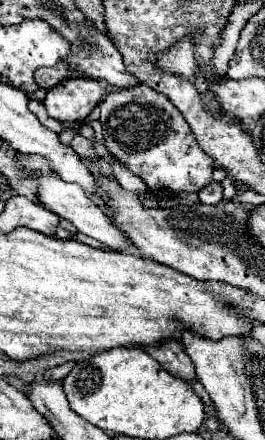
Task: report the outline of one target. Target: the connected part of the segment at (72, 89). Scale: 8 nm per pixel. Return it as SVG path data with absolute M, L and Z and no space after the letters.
M68 78L48 90L44 106L60 122L82 122L102 100L102 84L94 78Z

